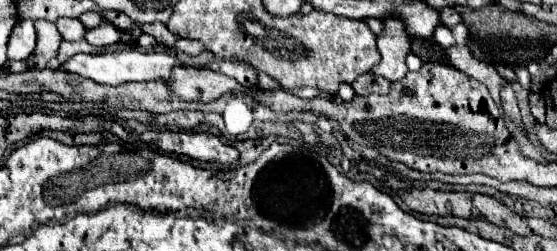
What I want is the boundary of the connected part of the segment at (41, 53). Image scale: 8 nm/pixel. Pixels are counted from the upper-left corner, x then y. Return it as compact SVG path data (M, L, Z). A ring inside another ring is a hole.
M36 20L34 26L36 26L36 34L38 34L38 42L36 42L36 56L38 58L34 62L34 68L46 68L48 62L56 56L62 38L60 38L54 22Z

